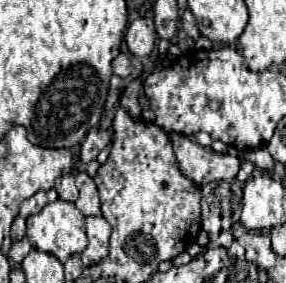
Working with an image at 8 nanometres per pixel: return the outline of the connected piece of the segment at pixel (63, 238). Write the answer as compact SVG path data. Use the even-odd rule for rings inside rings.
M55 200L47 204L39 214L27 218L27 238L33 248L53 254L61 262L65 262L71 254L81 254L87 246L87 236L85 236L85 216L77 210L73 202L65 200Z

